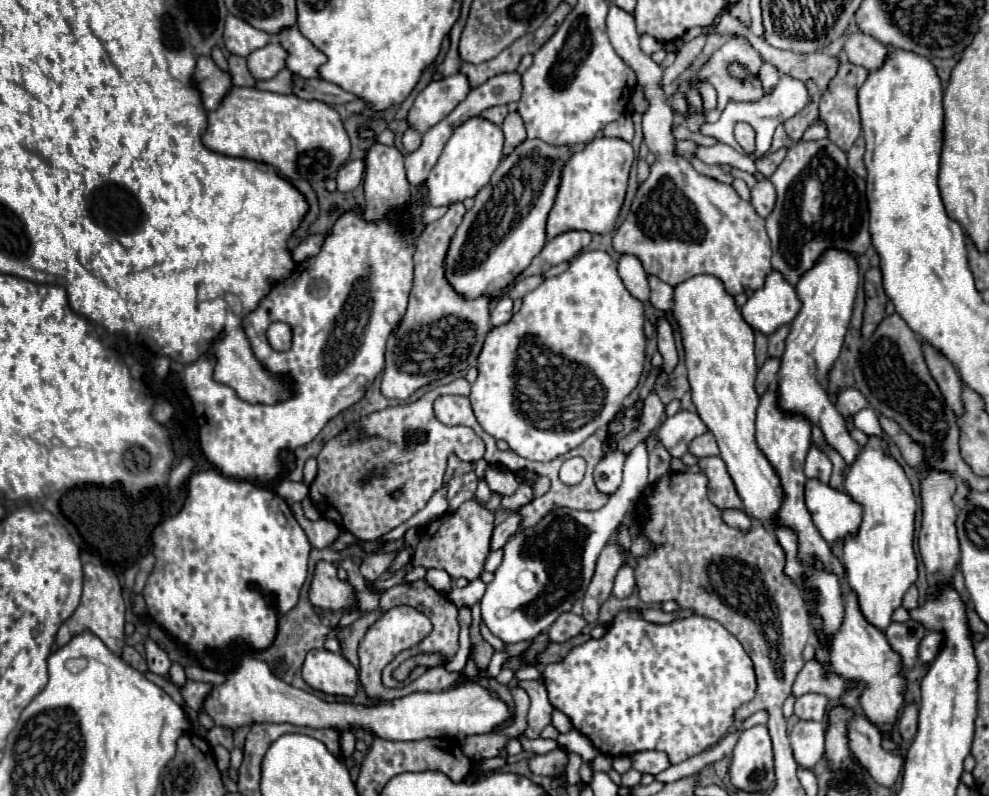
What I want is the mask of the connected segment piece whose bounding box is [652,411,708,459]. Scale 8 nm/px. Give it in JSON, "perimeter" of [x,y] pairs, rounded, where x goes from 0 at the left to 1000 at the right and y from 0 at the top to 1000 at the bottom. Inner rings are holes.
{"perimeter":[[[686,516],[681,524],[675,524],[659,546],[677,567],[679,574],[688,577],[696,569],[698,557],[714,541],[716,536],[704,519]]]}

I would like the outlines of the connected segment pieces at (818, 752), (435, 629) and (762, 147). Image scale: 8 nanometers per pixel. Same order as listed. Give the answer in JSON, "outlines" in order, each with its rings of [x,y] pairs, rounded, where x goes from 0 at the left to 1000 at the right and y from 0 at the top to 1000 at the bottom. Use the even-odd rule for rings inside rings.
{"outlines":[[[[807,906],[799,921],[799,933],[805,959],[821,966],[833,948],[833,911],[827,906]]],[[[429,730],[406,732],[406,735],[400,735],[396,740],[390,740],[386,745],[386,750],[384,750],[384,768],[386,770],[390,770],[390,768],[394,768],[396,763],[402,763],[402,760],[415,760],[419,765],[425,765],[437,780],[437,795],[427,808],[425,818],[429,818],[429,820],[447,820],[453,828],[461,823],[461,818],[463,818],[463,798],[465,798],[465,780],[463,780],[463,765],[459,763],[459,758],[451,747],[447,747],[441,740],[433,737]]],[[[791,92],[785,112],[779,119],[772,119],[766,129],[736,129],[734,137],[730,139],[730,147],[724,155],[714,155],[708,162],[708,167],[730,177],[730,167],[738,167],[738,149],[752,152],[752,155],[756,155],[756,157],[762,160],[764,167],[764,186],[762,193],[766,200],[769,200],[770,193],[775,193],[779,186],[781,167],[783,167],[785,157],[791,155],[791,152],[795,152],[795,149],[799,149],[799,147],[803,147],[803,144],[807,144],[815,134],[815,129],[817,129],[817,114],[815,114],[813,104]]]]}

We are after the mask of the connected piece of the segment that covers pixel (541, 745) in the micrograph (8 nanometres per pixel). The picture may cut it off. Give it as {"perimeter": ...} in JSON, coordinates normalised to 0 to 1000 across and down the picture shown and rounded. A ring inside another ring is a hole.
{"perimeter":[[[528,926],[526,931],[528,931],[530,941],[538,943],[538,946],[554,946],[564,938],[564,933],[558,928],[532,928],[532,926]]]}

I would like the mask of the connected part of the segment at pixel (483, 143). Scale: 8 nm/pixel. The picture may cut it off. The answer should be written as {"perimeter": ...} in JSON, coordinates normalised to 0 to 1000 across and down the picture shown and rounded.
{"perimeter":[[[477,147],[465,160],[461,160],[443,205],[435,215],[435,222],[431,225],[435,258],[439,260],[457,258],[473,247],[481,247],[481,242],[495,227],[497,217],[502,215],[508,200],[508,180],[510,180],[508,162],[487,147]]]}

